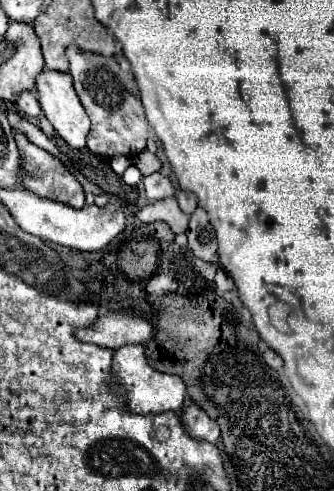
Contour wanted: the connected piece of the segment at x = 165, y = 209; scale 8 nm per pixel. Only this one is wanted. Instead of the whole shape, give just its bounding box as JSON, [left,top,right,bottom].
[135,198,189,234]

